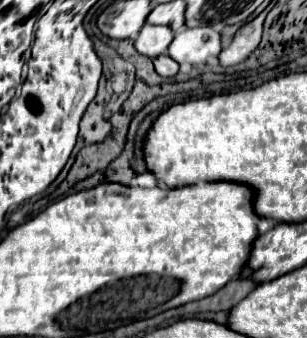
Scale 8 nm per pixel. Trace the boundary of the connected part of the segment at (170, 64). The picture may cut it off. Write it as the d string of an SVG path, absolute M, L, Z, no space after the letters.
M167 54L153 58L153 64L155 64L157 74L163 76L163 78L171 78L171 76L175 76L179 72L179 64L173 58L169 58Z

